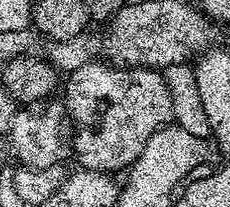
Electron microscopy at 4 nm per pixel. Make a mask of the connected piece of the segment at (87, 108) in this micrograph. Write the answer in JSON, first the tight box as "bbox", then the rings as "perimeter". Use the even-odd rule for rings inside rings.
{"bbox":[61,60,172,175],"perimeter":[[[92,60],[81,64],[77,72],[66,75],[67,87],[62,87],[61,101],[67,107],[67,116],[71,119],[73,133],[71,149],[73,158],[82,169],[118,175],[130,168],[145,148],[149,138],[172,121],[171,93],[159,70],[140,70],[113,66],[103,60]]]}

